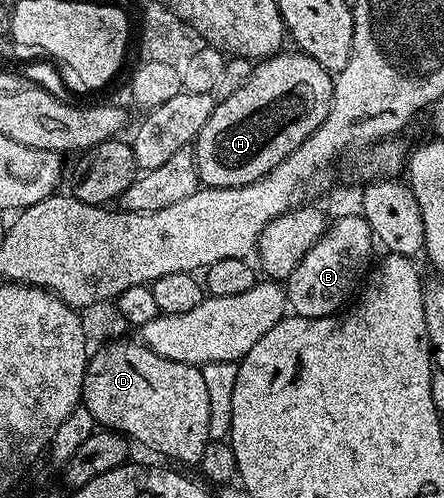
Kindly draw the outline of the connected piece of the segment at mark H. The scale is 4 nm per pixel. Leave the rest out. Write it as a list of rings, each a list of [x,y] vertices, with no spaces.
[[[279,51],[272,57],[259,60],[251,68],[248,83],[244,83],[240,91],[228,95],[228,99],[218,101],[208,123],[200,127],[200,135],[192,148],[198,164],[198,179],[205,188],[231,189],[260,180],[281,161],[286,161],[288,155],[292,155],[292,151],[296,151],[296,147],[300,147],[300,143],[324,123],[334,94],[334,77],[306,52],[286,52]]]

